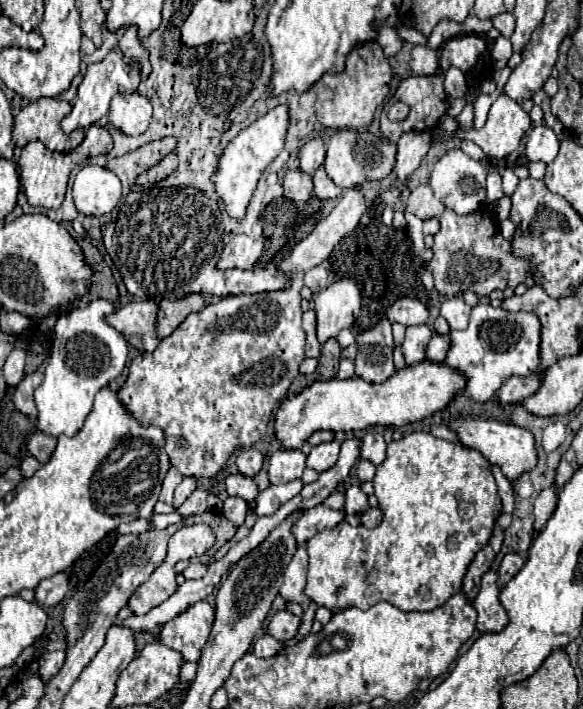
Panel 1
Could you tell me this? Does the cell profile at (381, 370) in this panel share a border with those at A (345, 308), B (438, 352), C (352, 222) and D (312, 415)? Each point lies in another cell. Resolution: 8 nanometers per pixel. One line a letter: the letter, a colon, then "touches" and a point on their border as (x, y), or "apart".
A: apart
B: apart
C: apart
D: touches (374, 382)

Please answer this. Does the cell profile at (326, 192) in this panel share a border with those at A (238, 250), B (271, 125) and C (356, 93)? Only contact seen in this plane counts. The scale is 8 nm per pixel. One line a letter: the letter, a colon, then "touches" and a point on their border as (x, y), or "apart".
A: apart
B: apart
C: apart

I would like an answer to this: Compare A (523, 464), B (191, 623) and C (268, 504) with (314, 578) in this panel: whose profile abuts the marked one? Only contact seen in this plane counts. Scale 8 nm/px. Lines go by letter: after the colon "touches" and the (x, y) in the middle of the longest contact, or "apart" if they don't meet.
A: touches (479, 452)
B: apart
C: apart

